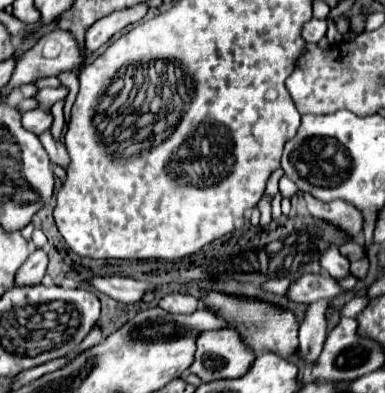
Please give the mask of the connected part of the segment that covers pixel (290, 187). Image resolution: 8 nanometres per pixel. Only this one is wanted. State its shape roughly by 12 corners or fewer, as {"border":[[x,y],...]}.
{"border":[[285,175],[279,179],[281,197],[297,195],[297,185]]}

